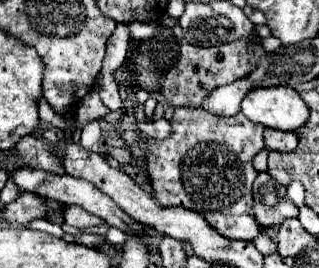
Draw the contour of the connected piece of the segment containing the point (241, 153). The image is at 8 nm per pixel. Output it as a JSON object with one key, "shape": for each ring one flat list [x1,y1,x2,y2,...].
{"shape":[[204,108,200,110,174,110,172,118,172,134,164,140,146,138,144,140,144,156,148,158,150,178,152,178,152,190,160,204,164,206,184,206,188,210,198,212,204,216,210,226,226,236,234,238,234,232,244,232,244,240,254,240,262,230,256,226,256,218,252,214,252,182,258,176,258,172,252,168,252,158,264,148,264,126,250,122,244,114,234,116,218,116]]}

